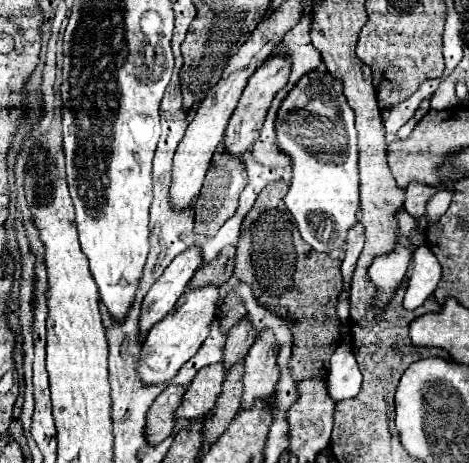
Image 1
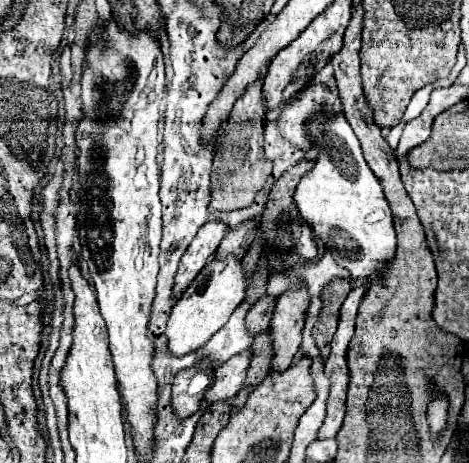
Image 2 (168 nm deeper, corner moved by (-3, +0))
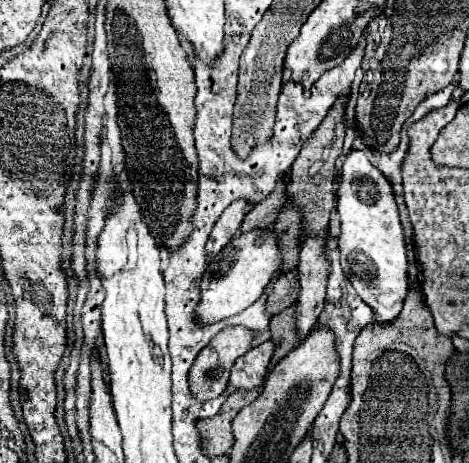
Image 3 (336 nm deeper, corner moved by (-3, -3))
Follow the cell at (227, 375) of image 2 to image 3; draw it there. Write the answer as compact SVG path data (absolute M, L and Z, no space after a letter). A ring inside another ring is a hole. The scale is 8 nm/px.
M266 340L246 352L240 360L236 360L230 374L230 386L240 390L254 390L256 386L260 386L268 374L274 348L276 344L272 340Z

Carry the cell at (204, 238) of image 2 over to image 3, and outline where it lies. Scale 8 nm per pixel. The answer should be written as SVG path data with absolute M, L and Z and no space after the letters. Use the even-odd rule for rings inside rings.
M236 200L232 202L224 212L222 216L218 218L212 234L210 234L210 240L206 242L206 252L208 254L216 254L218 250L222 250L238 232L244 216L246 216L246 208L248 208L248 200Z

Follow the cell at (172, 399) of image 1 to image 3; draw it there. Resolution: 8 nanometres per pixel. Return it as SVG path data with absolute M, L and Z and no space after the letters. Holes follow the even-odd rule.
M244 326L222 328L214 336L214 340L210 340L210 344L198 354L198 358L190 370L190 390L192 390L194 398L200 402L206 402L206 400L220 396L228 386L228 378L230 378L230 370L232 370L234 362L240 356L244 356L252 346L254 346L254 332L252 330L248 330Z

